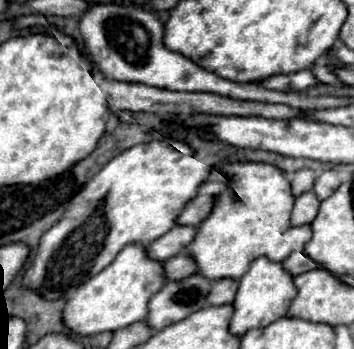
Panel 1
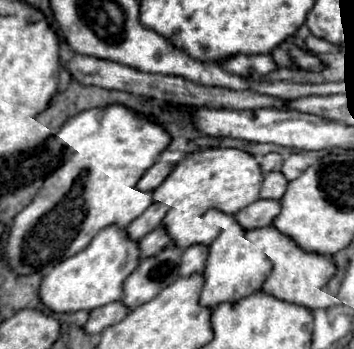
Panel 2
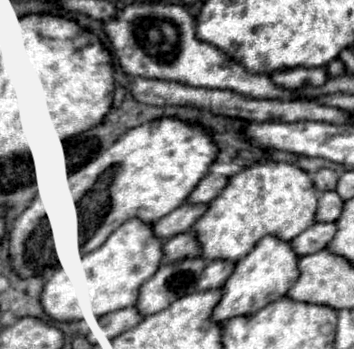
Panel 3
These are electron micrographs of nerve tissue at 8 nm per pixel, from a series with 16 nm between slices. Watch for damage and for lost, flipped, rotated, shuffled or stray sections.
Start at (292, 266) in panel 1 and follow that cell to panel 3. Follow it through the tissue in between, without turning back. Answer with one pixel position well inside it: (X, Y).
(318, 238)

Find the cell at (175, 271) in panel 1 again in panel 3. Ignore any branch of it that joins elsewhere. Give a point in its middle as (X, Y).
(184, 245)

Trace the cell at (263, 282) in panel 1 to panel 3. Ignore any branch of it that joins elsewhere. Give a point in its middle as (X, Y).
(264, 276)

